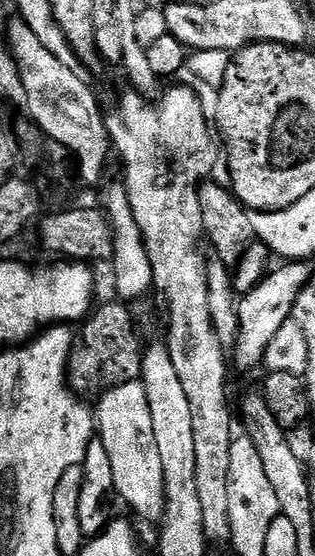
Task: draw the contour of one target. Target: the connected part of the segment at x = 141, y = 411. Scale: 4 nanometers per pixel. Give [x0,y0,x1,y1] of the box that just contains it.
[96,381,166,523]

